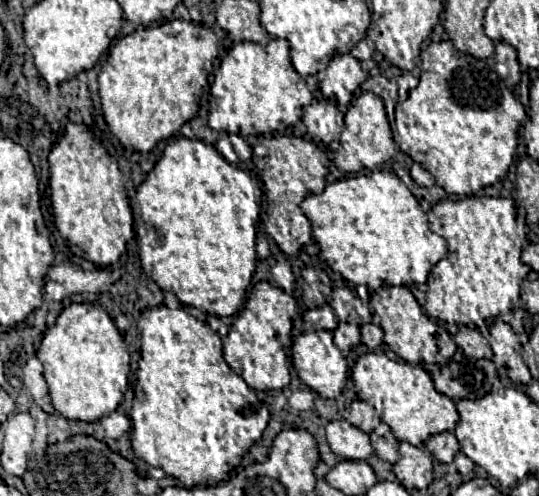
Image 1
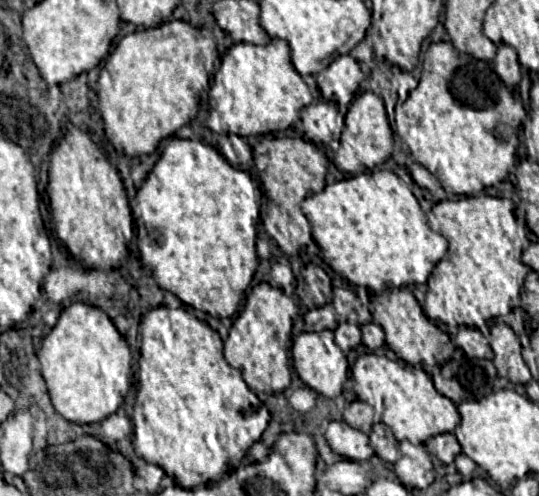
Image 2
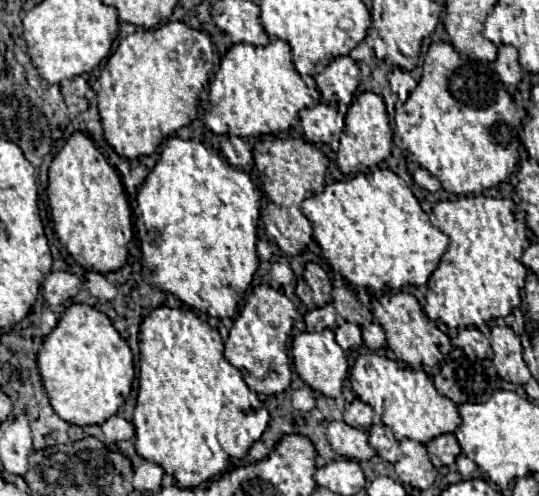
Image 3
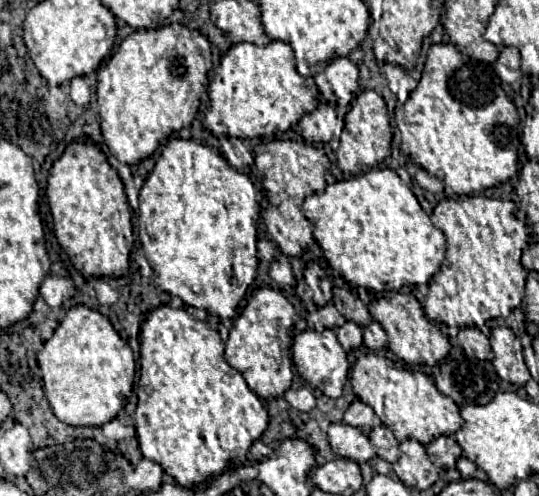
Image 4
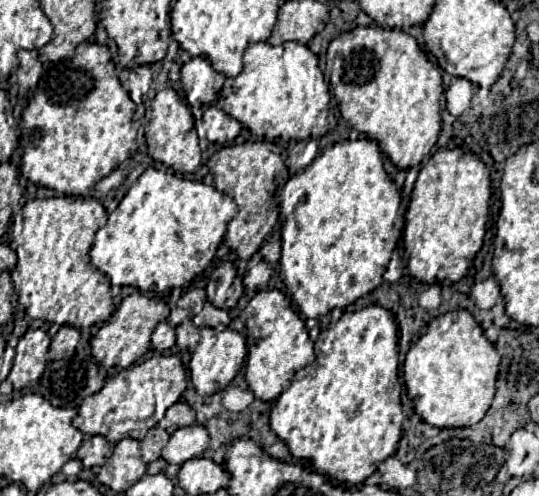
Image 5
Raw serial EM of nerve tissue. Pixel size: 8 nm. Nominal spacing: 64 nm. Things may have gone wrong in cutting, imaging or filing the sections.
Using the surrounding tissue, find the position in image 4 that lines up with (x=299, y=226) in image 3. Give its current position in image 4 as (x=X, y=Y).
(x=299, y=226)

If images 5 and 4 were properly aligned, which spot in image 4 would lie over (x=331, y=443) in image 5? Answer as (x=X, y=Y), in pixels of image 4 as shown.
(x=207, y=443)

